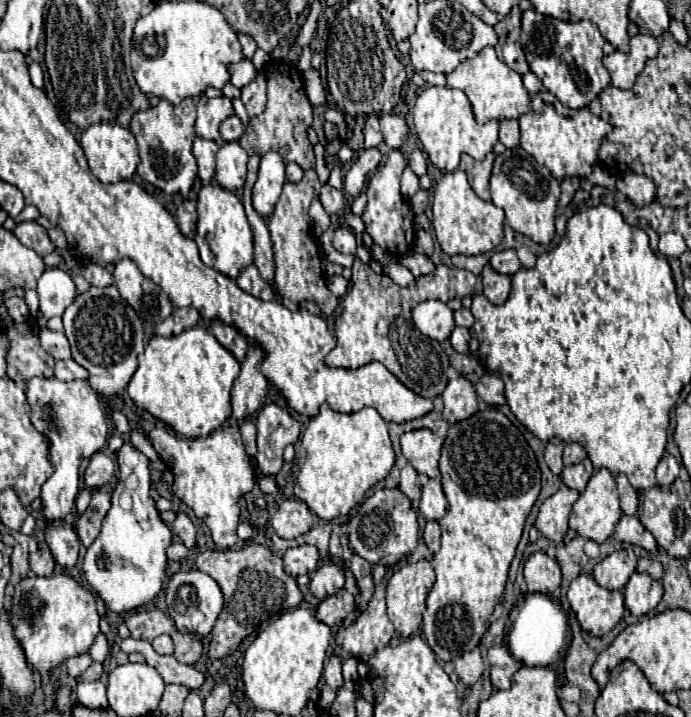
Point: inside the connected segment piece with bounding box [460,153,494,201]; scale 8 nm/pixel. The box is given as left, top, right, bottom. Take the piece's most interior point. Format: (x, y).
(478, 172)

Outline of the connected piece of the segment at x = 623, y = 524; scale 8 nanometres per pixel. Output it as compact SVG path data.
M622 515L622 519L618 521L616 531L614 531L614 539L622 541L622 543L640 545L650 553L656 553L656 549L658 549L652 533L648 533L644 529L644 525L640 525L640 521L636 517L628 517L628 515Z

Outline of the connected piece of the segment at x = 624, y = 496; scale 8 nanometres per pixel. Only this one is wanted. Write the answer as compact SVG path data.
M616 473L614 477L616 477L618 493L620 493L622 511L628 515L638 515L638 493L636 493L636 489L630 485L630 481L626 479L624 473Z

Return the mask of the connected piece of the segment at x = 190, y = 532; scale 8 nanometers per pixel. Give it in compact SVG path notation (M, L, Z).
M184 511L176 513L176 519L172 521L172 531L182 539L182 543L186 547L194 547L194 543L196 543L196 529L194 529L190 517Z

